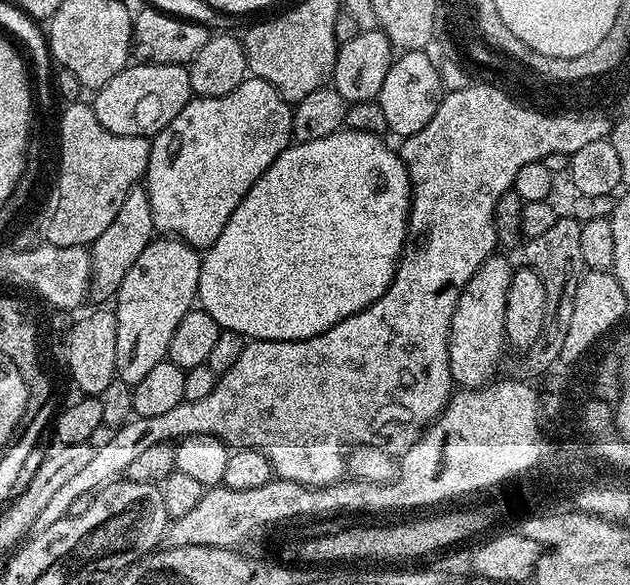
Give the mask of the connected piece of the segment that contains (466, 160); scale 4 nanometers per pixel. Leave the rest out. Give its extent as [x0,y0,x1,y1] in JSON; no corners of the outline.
[33,81,530,534]

